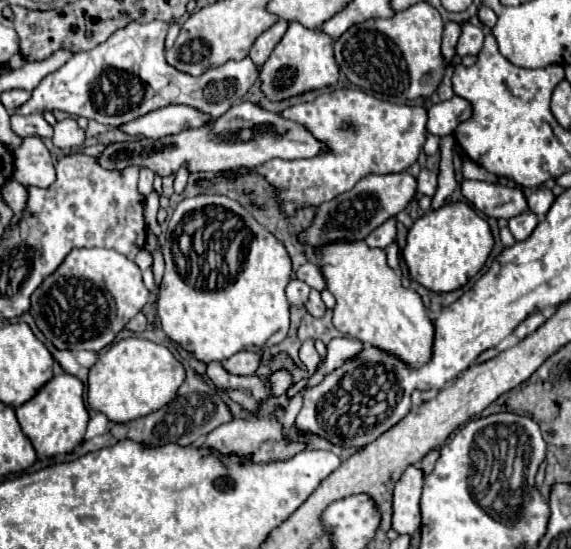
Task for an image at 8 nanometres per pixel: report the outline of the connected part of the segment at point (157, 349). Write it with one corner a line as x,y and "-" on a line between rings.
131,336
111,344
89,370
87,402
111,422
131,422
163,408
177,394
183,380
183,364
163,344

